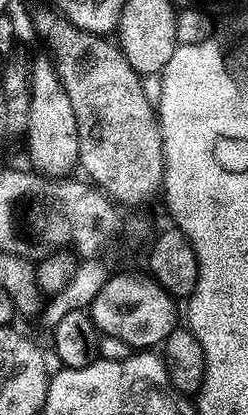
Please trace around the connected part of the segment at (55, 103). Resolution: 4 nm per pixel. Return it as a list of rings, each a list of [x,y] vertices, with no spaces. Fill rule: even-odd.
[[[51,60],[31,62],[30,84],[28,87],[28,137],[27,164],[39,176],[45,179],[64,179],[73,168],[77,168],[80,160],[78,151],[78,127],[74,123],[74,109],[70,107],[70,99],[56,75]]]

